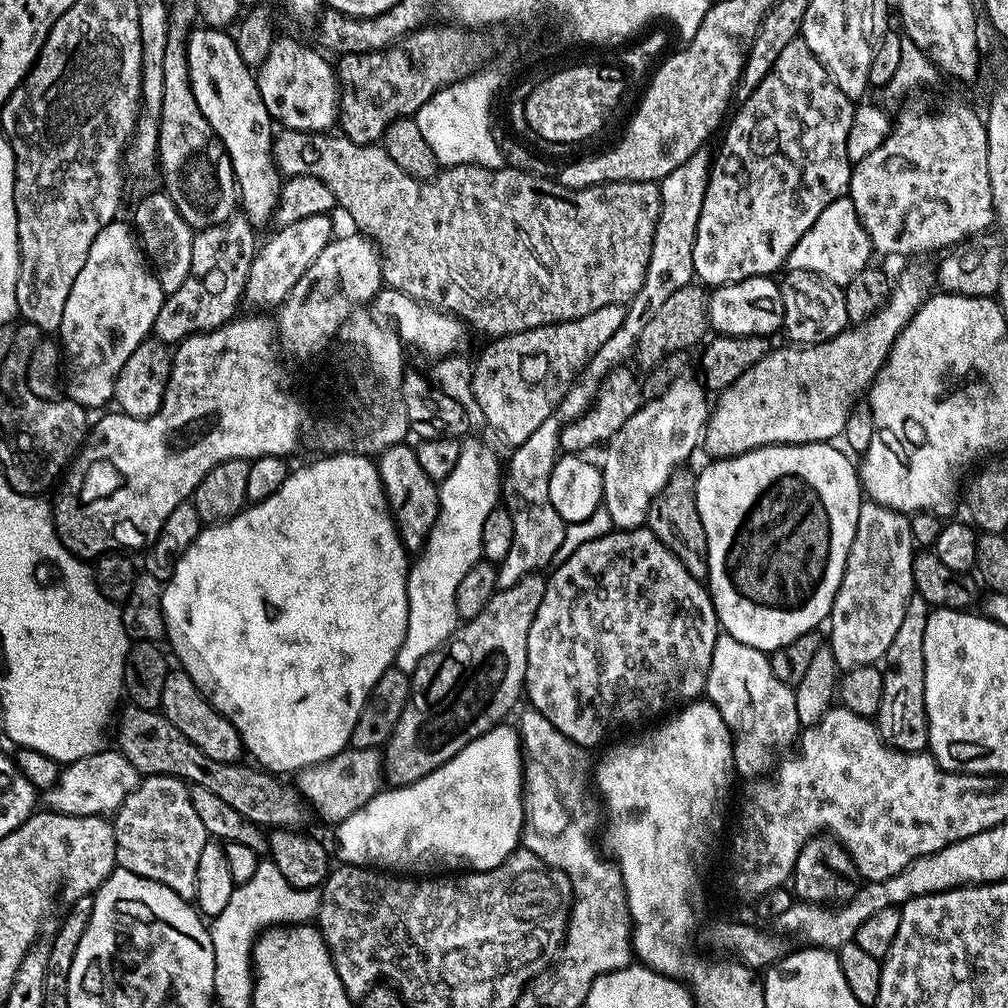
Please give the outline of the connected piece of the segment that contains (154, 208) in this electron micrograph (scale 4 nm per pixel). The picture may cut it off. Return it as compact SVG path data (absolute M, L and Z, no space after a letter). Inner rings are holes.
M163 190L142 197L130 220L134 225L136 238L148 257L152 273L156 275L158 286L165 296L174 294L174 290L178 290L178 286L186 282L186 274L190 274L190 258L194 254L194 229L182 218L182 214L178 214L178 206L174 206L172 199Z

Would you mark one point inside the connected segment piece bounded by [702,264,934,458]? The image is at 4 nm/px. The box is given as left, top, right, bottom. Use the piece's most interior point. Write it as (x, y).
(801, 394)

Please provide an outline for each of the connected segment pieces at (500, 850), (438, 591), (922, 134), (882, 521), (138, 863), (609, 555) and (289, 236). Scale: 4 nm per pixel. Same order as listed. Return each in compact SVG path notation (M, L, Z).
M501 722L486 734L474 738L474 742L470 742L462 750L458 750L458 754L454 754L454 758L450 758L445 764L438 766L418 782L381 790L377 796L370 798L370 802L366 802L366 806L354 810L354 814L350 814L350 818L335 825L336 852L340 855L339 863L355 864L358 868L383 870L388 874L463 874L494 870L494 866L498 866L511 852L515 852L517 848L521 847L524 831L524 758L520 747L520 733L515 727L507 728L506 725L507 723Z
M465 443L450 478L439 481L440 509L428 540L408 569L408 625L396 655L395 667L412 673L438 646L442 646L458 627L454 594L466 570L481 559L482 525L490 510L498 507L502 496L502 464L488 448Z
M948 104L941 112L936 112L931 116L928 112L904 112L900 117L895 117L894 123L889 127L888 136L878 150L870 150L866 158L855 161L852 165L852 177L848 183L846 193L848 199L854 202L854 210L870 238L873 249L877 253L889 252L892 256L908 256L911 252L928 252L931 248L947 249L955 246L985 230L991 229L994 224L994 217L991 204L990 175L987 169L987 130L985 121L975 116L964 104Z
M865 499L858 510L854 542L848 551L844 577L832 603L830 617L830 647L841 670L883 661L902 622L902 614L906 614L906 602L914 594L913 555L909 517L875 500Z
M146 776L141 779L133 792L122 802L122 806L114 813L116 829L116 863L121 868L130 870L142 878L150 878L162 886L170 886L174 894L184 900L195 901L196 883L198 882L198 858L202 854L202 846L210 843L206 826L198 818L192 805L192 794L189 785L177 776Z
M647 526L613 530L602 538L594 538L594 542L586 542L586 546L578 546L578 550L570 554L570 558L559 561L551 572L552 576L547 577L546 594L542 594L542 606L538 606L538 614L534 614L534 626L530 626L524 692L526 700L528 696L529 702L532 703L529 705L538 714L542 714L542 718L550 721L555 728L562 730L566 738L592 750L595 749L595 744L602 743L611 732L616 732L619 728L628 728L631 724L640 724L643 720L654 719L655 716L663 717L705 695L704 687L714 654L714 642L722 632L720 619L716 616L716 607L712 604L712 597L707 587L691 576L675 554L667 549Z
M331 215L302 216L294 218L288 224L279 225L276 233L268 241L261 243L256 250L256 256L250 262L250 274L246 278L243 303L253 304L256 310L275 310L294 289L298 278L306 270L318 254L334 239Z

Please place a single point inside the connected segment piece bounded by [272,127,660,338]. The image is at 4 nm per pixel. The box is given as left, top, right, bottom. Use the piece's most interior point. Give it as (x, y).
(504, 250)

